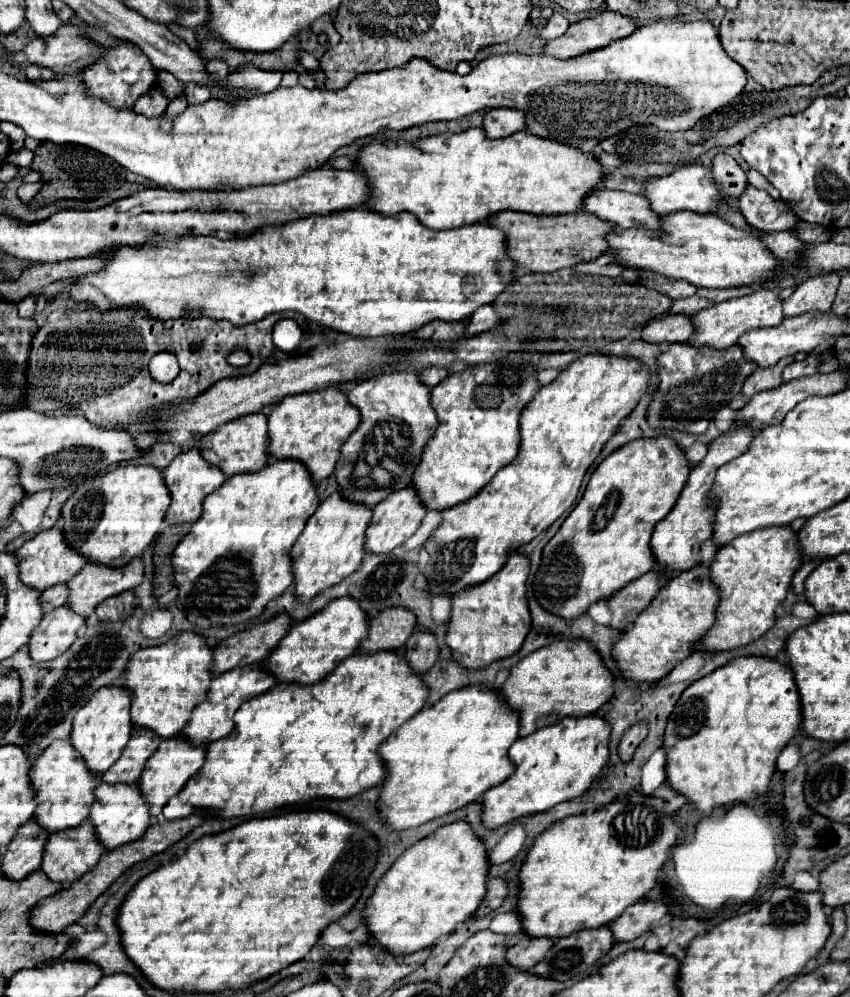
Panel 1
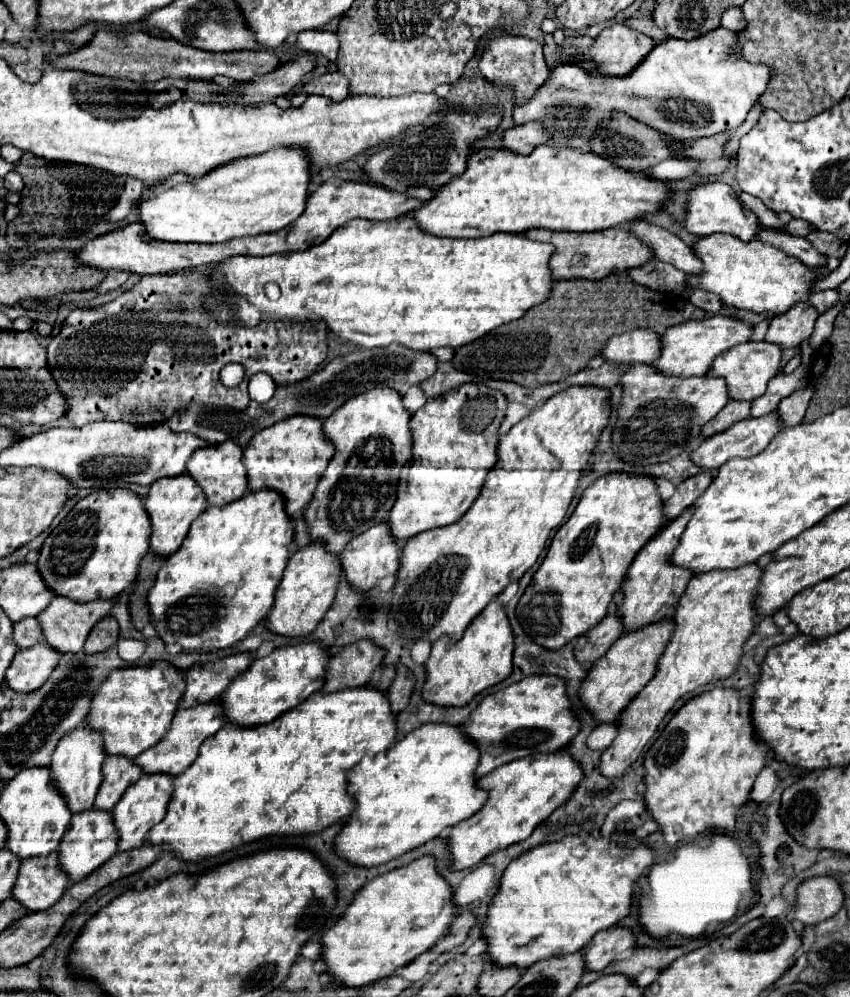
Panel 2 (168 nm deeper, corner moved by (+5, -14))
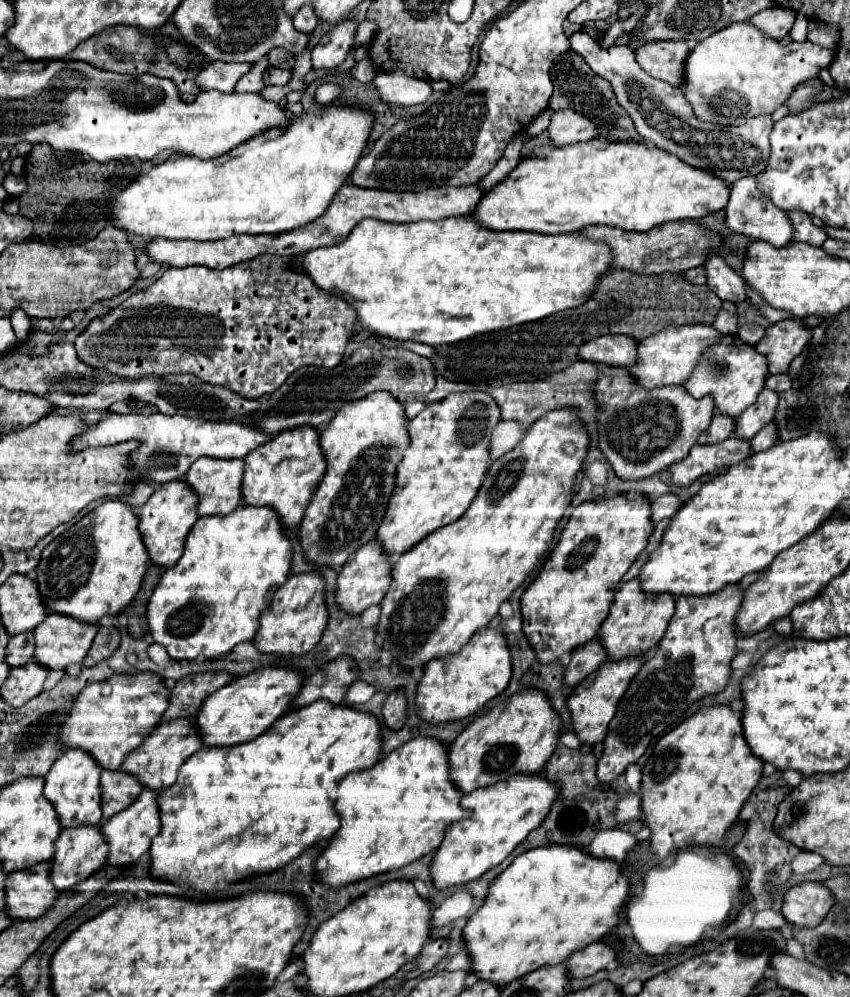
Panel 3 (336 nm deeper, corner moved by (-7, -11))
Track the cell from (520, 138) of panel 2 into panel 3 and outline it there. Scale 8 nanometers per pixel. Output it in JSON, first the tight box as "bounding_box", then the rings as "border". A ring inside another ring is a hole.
{"bounding_box":[548,110,598,146],"border":[[[574,110],[552,112],[548,132],[550,132],[550,138],[556,146],[588,142],[598,136],[596,124],[592,120],[586,120],[586,116],[574,112]]]}

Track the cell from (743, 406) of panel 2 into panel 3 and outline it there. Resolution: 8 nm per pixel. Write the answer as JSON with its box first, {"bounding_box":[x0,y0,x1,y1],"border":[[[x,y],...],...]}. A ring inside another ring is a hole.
{"bounding_box":[698,414,734,444],"border":[[[714,414],[712,416],[712,424],[708,426],[706,432],[700,434],[698,444],[716,444],[716,442],[724,442],[726,438],[730,438],[734,432],[734,418],[730,416],[722,416],[722,414]]]}

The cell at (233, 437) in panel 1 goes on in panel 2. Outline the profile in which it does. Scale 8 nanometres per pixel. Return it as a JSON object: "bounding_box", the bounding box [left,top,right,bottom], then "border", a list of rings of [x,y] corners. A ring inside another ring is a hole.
{"bounding_box":[188,443,248,505],"border":[[[220,443],[220,445],[208,445],[204,451],[196,451],[192,459],[188,461],[188,475],[194,477],[194,481],[204,489],[210,505],[226,505],[236,499],[240,499],[244,493],[248,493],[248,475],[244,467],[244,451],[242,447],[236,447],[236,443]]]}

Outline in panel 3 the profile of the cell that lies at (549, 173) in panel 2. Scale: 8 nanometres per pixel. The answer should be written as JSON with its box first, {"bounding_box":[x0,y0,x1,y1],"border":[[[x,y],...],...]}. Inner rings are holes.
{"bounding_box":[470,138,730,234],"border":[[[594,138],[590,142],[570,144],[562,148],[552,144],[536,148],[530,158],[520,160],[520,164],[504,182],[496,184],[490,192],[484,194],[470,218],[490,230],[528,230],[540,234],[580,232],[586,226],[598,224],[646,232],[670,220],[698,220],[720,212],[724,210],[724,204],[728,204],[728,196],[730,184],[716,178],[716,174],[694,168],[656,146],[650,148],[646,142],[612,142]]]}

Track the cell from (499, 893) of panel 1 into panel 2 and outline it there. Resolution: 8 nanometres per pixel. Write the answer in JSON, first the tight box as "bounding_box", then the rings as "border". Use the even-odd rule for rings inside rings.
{"bounding_box":[432,909,476,953],"border":[[[466,909],[464,913],[460,913],[460,915],[456,917],[456,921],[452,923],[448,935],[446,935],[440,943],[436,943],[436,947],[432,947],[432,949],[434,949],[434,951],[440,951],[440,953],[452,951],[454,947],[458,947],[458,945],[464,943],[464,939],[468,937],[468,933],[470,933],[470,929],[472,929],[474,925],[476,925],[476,915],[474,915],[470,909]]]}

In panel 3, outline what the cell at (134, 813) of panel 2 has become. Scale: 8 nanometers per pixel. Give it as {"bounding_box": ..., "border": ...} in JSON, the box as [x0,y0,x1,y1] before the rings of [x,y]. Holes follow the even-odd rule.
{"bounding_box":[100,790,160,866],"border":[[[144,790],[142,796],[136,800],[136,804],[128,806],[124,812],[118,812],[116,816],[112,816],[112,820],[108,820],[106,824],[102,824],[100,832],[108,844],[108,858],[106,864],[108,866],[132,866],[142,854],[148,852],[152,838],[160,832],[160,812],[158,812],[158,792],[152,790]]]}

